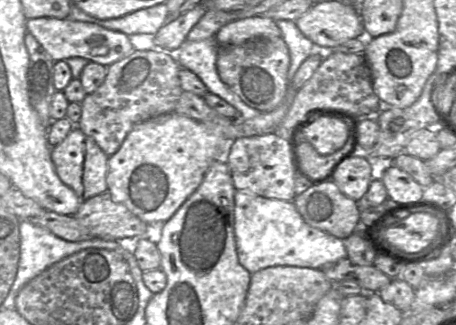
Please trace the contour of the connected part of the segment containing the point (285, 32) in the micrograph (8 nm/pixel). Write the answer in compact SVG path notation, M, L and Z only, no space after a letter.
M275 20L280 28L281 37L284 39L289 49L290 66L288 70L288 81L291 81L300 65L313 53L316 45L308 39L292 20Z

